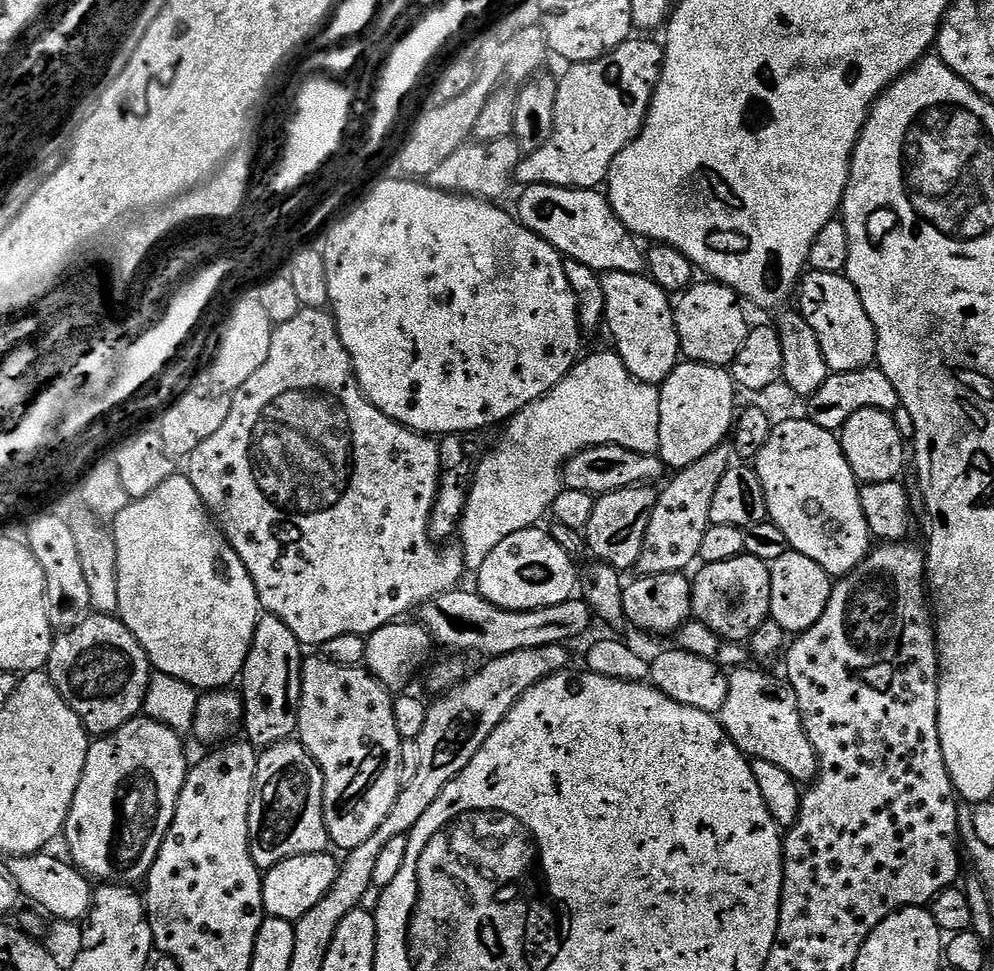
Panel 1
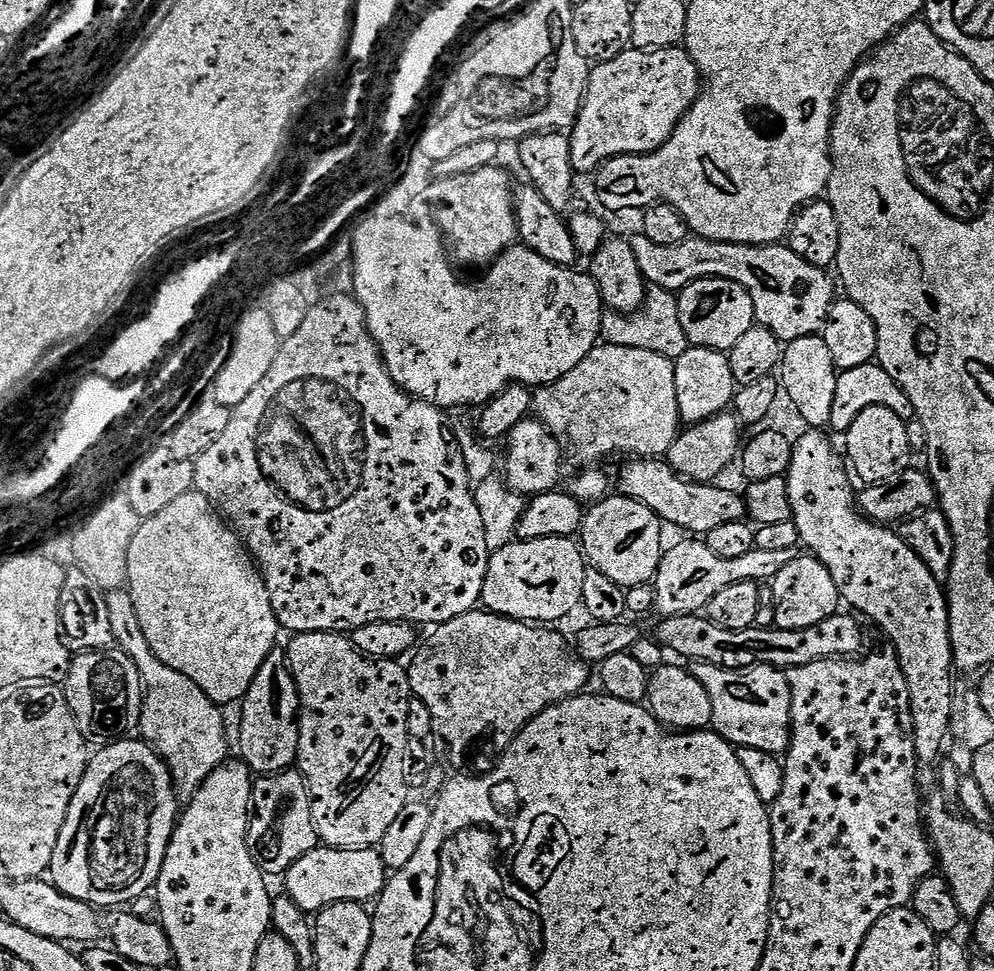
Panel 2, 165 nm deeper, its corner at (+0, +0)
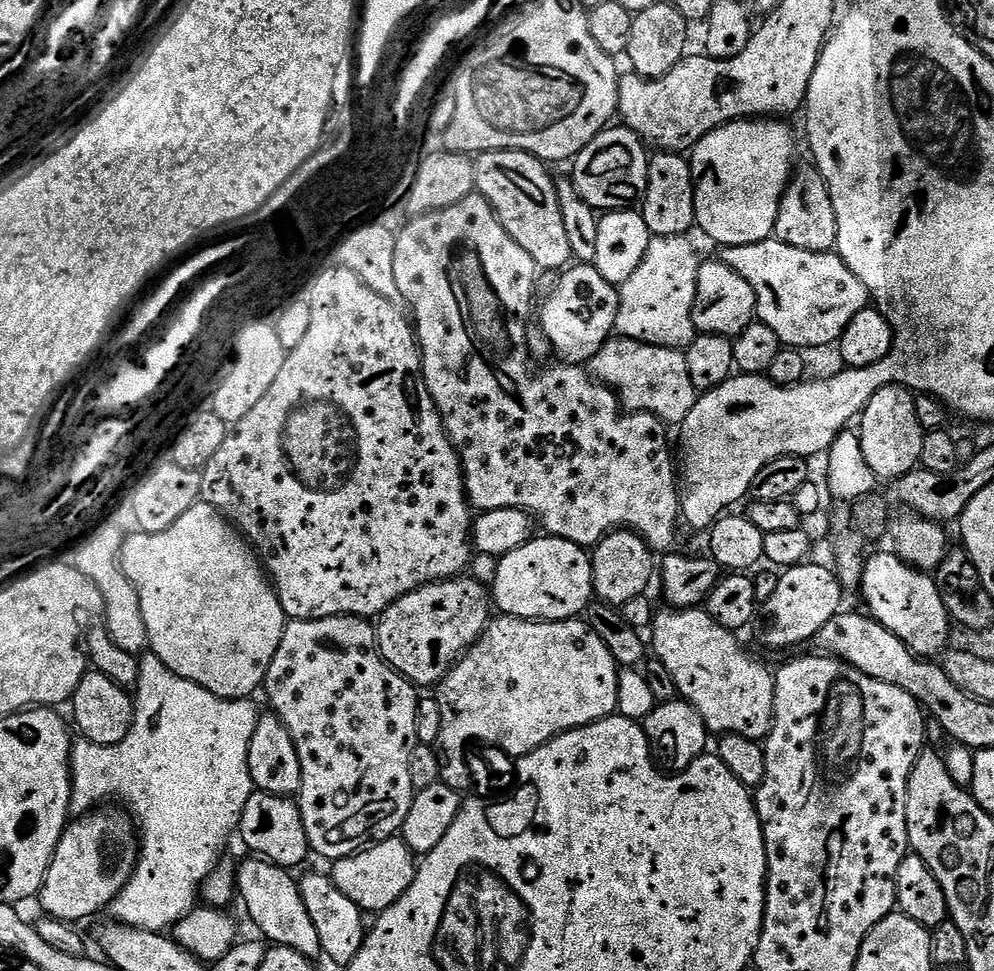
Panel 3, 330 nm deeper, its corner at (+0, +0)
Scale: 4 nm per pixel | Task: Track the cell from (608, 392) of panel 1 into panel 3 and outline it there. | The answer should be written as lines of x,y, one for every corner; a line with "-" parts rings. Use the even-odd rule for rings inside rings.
613,338
606,341
590,361
590,372
600,383
615,391
627,411
648,412
668,426
683,424
686,414
696,405
698,389
690,382
690,370
686,370
686,358
681,349

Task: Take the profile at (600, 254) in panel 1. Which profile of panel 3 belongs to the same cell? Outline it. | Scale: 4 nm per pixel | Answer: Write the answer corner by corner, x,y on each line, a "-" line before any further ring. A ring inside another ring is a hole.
775,238
742,246
730,244
719,251
718,259
754,286
759,323
770,326
781,345
801,350
835,345
854,314
869,307
866,286
835,251
798,250
798,246
783,244

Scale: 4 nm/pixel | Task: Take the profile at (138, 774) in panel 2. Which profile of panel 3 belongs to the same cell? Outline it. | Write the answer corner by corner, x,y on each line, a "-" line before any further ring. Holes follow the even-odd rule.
93,810
65,827
39,890
38,901
53,920
84,920
111,905
135,872
137,859
137,833
108,832
103,814

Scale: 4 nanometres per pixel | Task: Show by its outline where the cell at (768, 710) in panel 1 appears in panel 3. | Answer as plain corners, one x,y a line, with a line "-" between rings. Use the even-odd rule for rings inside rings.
692,607
665,611
653,619
650,648
655,659
661,660
673,675
677,693
700,711
709,733
732,733
757,742
763,741
772,730
776,697
775,675
771,671
768,673
766,665
759,664
752,656
747,656
743,646
736,641
737,633
728,632
722,626
718,626
718,622
714,622
714,618
707,610

